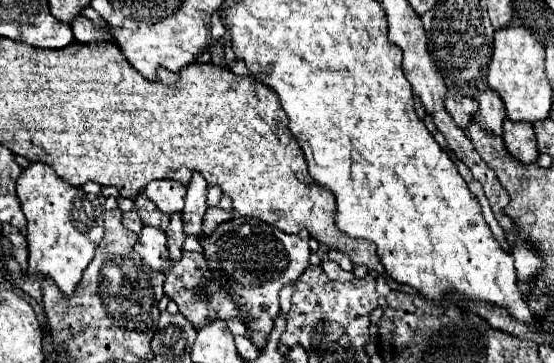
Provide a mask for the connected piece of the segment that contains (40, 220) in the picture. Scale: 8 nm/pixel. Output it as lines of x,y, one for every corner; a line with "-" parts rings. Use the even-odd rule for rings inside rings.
31,162
17,180
17,198
27,218
27,274
41,272
43,276
49,276
63,294
71,294
103,238
103,208
99,196
85,194
81,188
61,180
51,166

